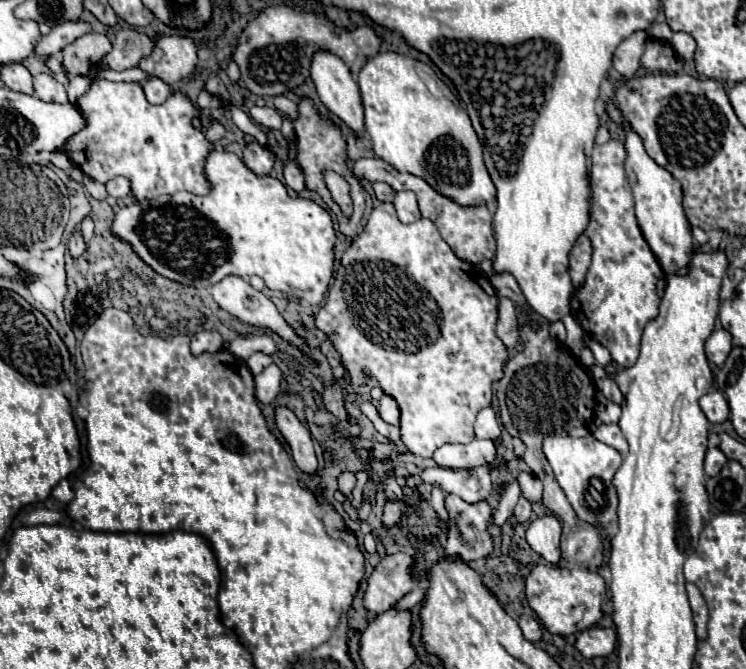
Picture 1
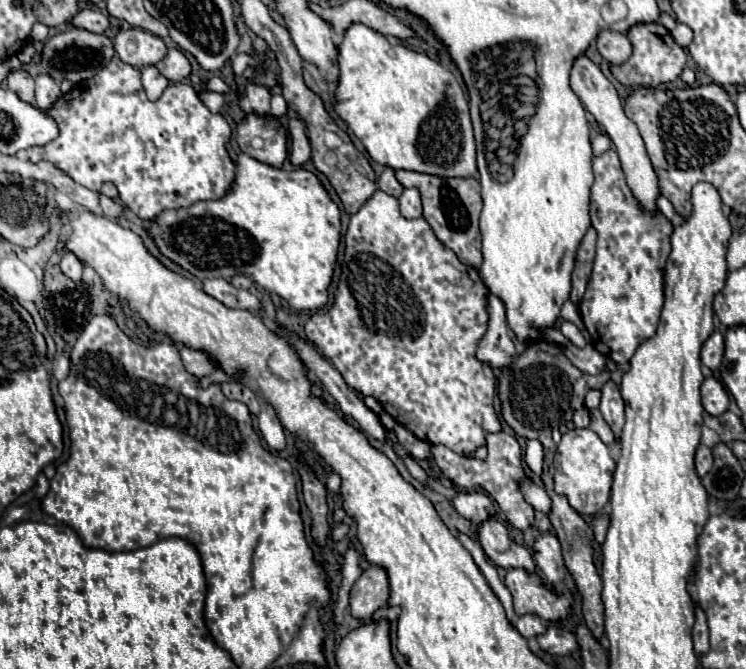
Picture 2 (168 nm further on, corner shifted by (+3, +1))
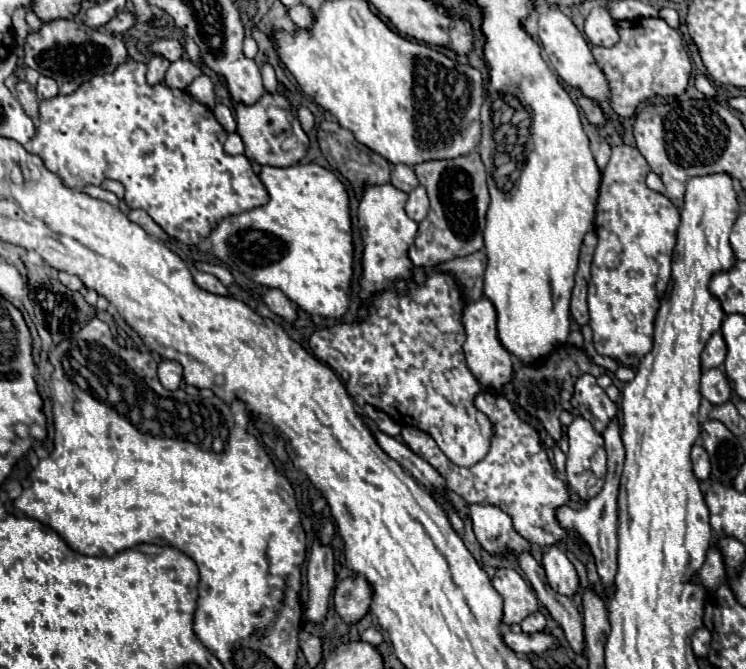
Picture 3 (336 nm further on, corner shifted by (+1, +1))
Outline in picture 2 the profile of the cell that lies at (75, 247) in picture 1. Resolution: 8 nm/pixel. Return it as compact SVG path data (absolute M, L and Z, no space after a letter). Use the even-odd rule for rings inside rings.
M64 252L62 260L60 260L60 268L62 272L72 278L72 280L80 280L82 278L82 264L78 262L76 254L70 254L70 252Z

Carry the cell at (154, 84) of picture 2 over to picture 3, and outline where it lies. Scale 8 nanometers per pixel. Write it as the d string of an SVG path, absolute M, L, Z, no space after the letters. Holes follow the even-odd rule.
M152 56L150 62L148 62L148 74L146 74L146 80L148 84L158 84L164 80L164 74L168 70L170 62L166 58L160 58L160 56Z

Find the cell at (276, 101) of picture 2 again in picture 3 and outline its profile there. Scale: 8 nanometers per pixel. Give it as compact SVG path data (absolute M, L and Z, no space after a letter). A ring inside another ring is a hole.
M262 64L260 72L262 72L262 78L264 78L264 88L270 94L274 94L276 92L276 74L274 74L274 68L270 64Z

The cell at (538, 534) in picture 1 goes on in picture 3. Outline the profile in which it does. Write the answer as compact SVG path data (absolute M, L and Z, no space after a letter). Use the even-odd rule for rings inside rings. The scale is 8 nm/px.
M550 546L544 552L542 566L546 570L550 586L556 592L560 592L564 596L570 596L570 598L578 592L578 588L580 588L578 572L576 572L574 564L568 560L568 556L558 546Z

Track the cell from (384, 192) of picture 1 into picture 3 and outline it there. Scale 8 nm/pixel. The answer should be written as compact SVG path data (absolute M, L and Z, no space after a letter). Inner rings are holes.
M398 164L392 168L392 180L390 180L396 188L400 188L402 192L412 192L418 186L418 178L414 174L414 170L410 166Z

